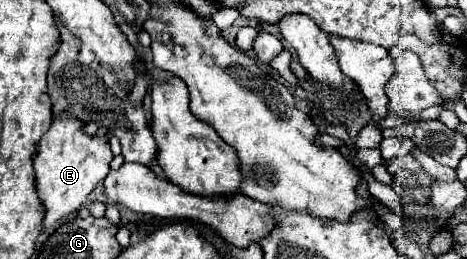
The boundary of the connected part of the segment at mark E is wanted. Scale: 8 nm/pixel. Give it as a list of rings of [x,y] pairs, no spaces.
[[[71,115],[53,117],[49,131],[41,137],[39,151],[35,155],[35,187],[37,197],[45,207],[41,229],[59,227],[67,217],[75,215],[85,203],[91,191],[107,177],[113,153],[107,137],[89,137],[81,131],[83,123]]]

